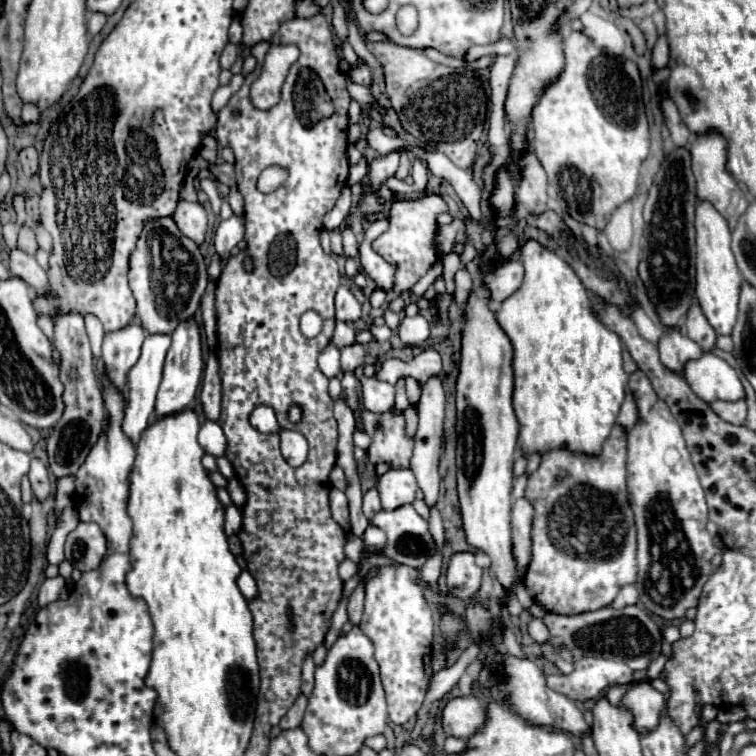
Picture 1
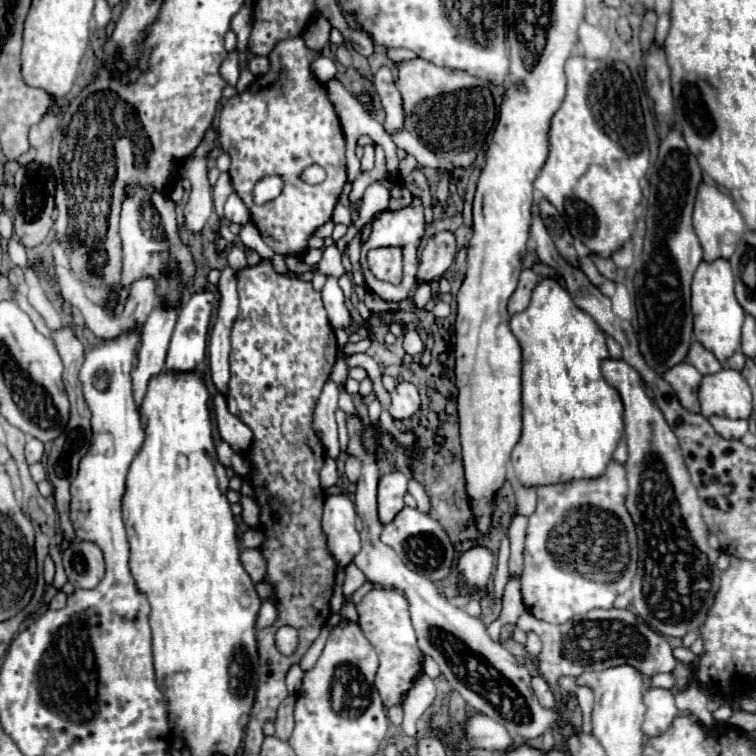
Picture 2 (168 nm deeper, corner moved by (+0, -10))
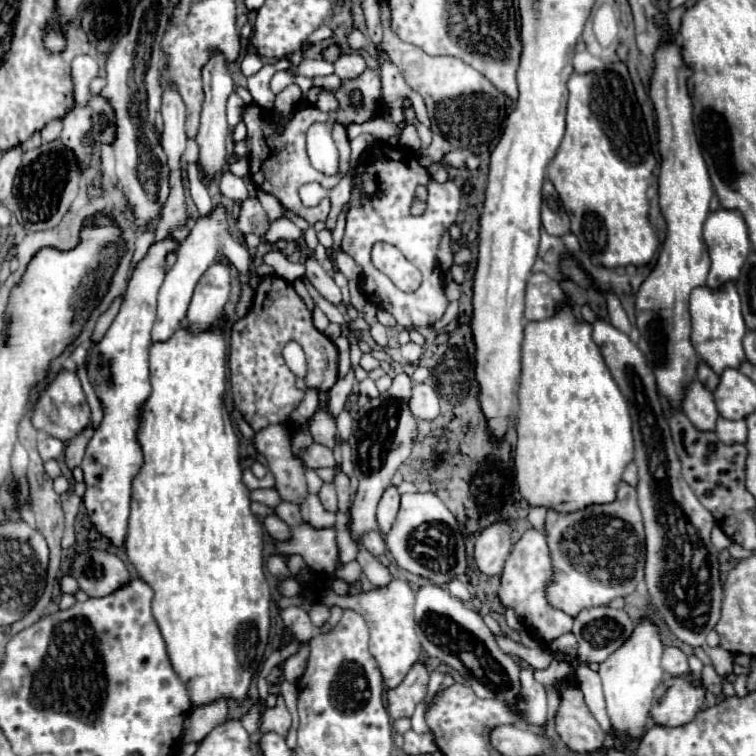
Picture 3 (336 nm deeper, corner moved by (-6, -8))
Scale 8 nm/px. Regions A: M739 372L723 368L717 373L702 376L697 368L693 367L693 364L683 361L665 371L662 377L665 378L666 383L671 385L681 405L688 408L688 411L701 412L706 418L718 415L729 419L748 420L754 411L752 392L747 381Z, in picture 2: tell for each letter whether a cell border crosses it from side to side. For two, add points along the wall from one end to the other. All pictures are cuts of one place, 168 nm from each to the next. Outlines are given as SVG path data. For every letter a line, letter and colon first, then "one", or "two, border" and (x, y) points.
A: two, border (702, 376), (697, 388), (700, 411)

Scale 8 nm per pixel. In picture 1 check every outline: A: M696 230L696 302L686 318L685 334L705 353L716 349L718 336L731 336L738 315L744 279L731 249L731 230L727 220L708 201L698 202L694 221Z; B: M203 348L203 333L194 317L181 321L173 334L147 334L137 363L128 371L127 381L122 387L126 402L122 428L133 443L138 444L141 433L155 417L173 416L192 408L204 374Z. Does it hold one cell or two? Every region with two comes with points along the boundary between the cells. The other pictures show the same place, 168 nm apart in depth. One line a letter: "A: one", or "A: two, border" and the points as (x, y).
A: two, border (697, 301), (700, 311), (717, 336)
B: two, border (172, 334), (164, 357), (161, 379), (155, 396), (153, 411), (155, 416)

